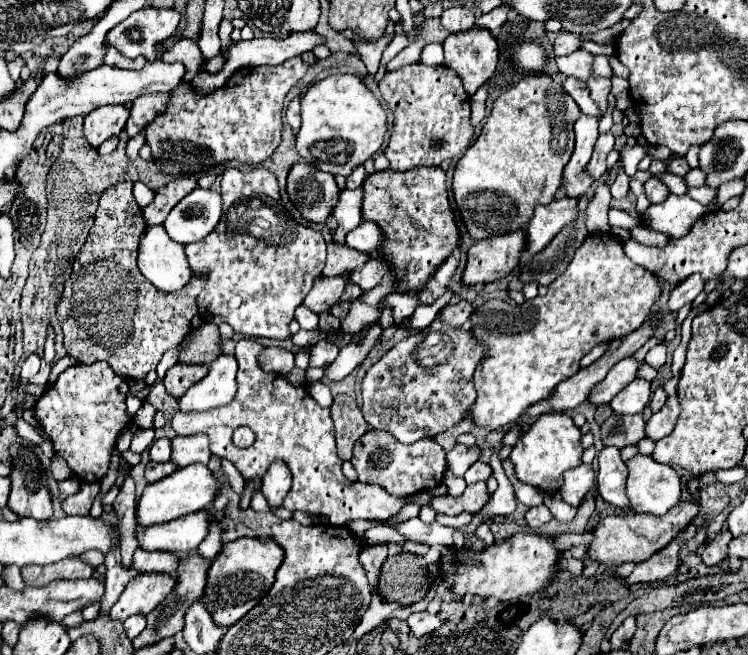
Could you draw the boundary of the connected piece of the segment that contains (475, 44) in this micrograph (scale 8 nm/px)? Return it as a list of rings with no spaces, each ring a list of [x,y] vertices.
[[[474,26],[444,40],[444,66],[462,78],[468,94],[474,94],[494,74],[496,64],[498,42],[486,28]]]

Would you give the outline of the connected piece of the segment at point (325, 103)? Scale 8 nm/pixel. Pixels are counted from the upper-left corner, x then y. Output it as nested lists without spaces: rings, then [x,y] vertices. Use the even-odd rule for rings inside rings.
[[[332,74],[314,82],[302,96],[302,126],[296,134],[298,154],[330,174],[348,176],[384,144],[386,112],[380,100],[354,74]]]

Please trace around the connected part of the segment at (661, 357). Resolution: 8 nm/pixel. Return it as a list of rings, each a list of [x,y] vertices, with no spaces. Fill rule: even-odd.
[[[658,344],[658,346],[654,346],[648,354],[646,354],[646,362],[652,366],[652,368],[660,368],[660,366],[664,366],[664,362],[666,362],[666,344]]]

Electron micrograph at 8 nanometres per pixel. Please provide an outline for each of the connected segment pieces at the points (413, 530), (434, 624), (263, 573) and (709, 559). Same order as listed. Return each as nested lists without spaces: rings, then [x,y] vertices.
[[[410,518],[404,522],[396,522],[394,526],[396,532],[400,532],[406,540],[416,542],[416,544],[442,544],[442,546],[452,546],[452,528],[440,526],[438,522],[432,524],[424,524],[420,522],[420,518]]]
[[[418,612],[418,614],[410,614],[408,616],[408,626],[412,630],[414,636],[424,636],[428,632],[434,632],[436,628],[442,626],[442,620],[438,614],[430,614],[430,612]]]
[[[238,538],[224,544],[220,556],[214,558],[212,566],[208,568],[208,584],[200,602],[212,614],[212,620],[220,628],[232,626],[240,620],[248,610],[252,610],[270,590],[274,584],[274,574],[282,560],[282,550],[272,540],[258,540],[258,538]]]
[[[728,530],[718,532],[716,538],[712,538],[712,540],[706,542],[706,546],[704,546],[702,554],[700,554],[702,556],[702,562],[706,566],[714,566],[714,564],[726,560],[726,546],[728,546],[730,540],[732,540],[732,534]]]

